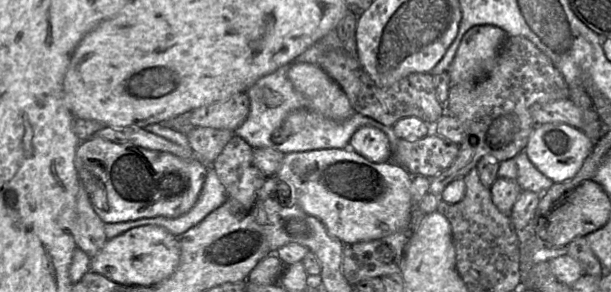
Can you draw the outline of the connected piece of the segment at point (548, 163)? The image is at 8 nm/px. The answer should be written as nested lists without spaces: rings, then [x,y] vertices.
[[[563,123],[535,125],[525,147],[532,164],[554,183],[571,180],[580,171],[594,143],[581,130]]]

